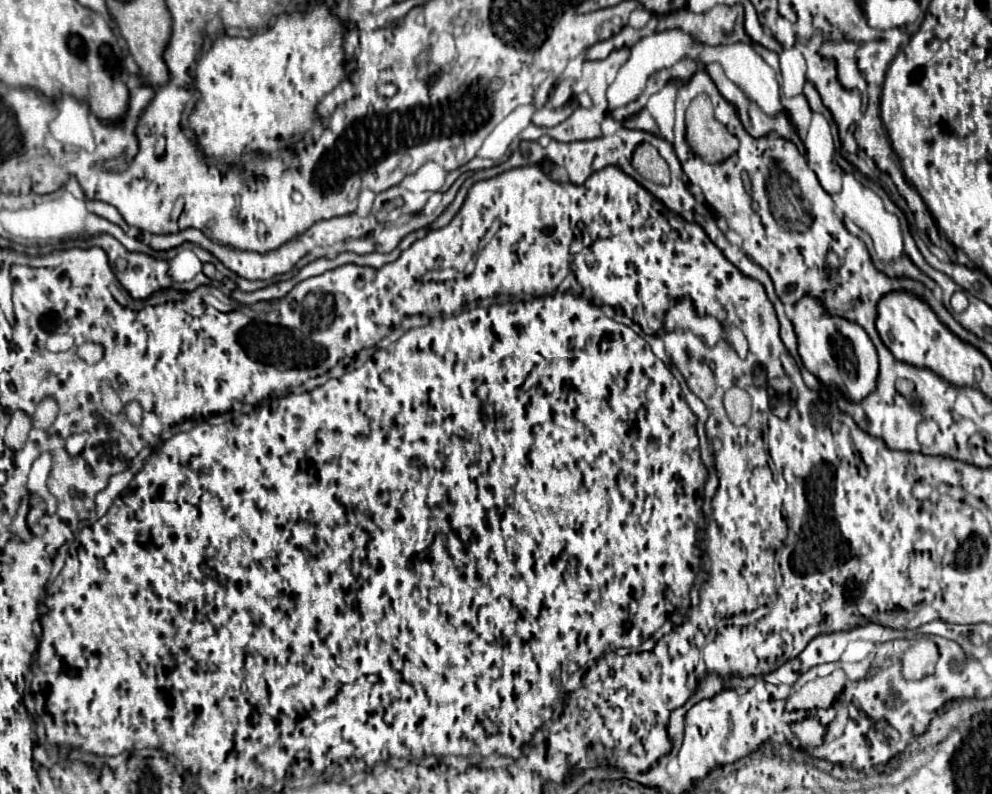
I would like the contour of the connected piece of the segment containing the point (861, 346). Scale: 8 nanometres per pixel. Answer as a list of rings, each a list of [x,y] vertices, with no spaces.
[[[802,298],[796,304],[792,322],[798,334],[800,358],[806,370],[812,372],[822,384],[836,386],[852,402],[862,402],[876,390],[878,354],[862,326],[856,326],[840,316],[830,316],[814,298]]]

